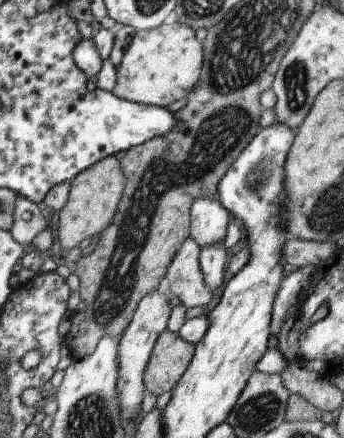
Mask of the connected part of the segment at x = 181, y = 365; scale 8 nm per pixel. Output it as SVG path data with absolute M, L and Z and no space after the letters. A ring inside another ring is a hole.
M162 330L142 374L145 393L158 397L170 391L190 364L193 352L193 346L176 332Z

